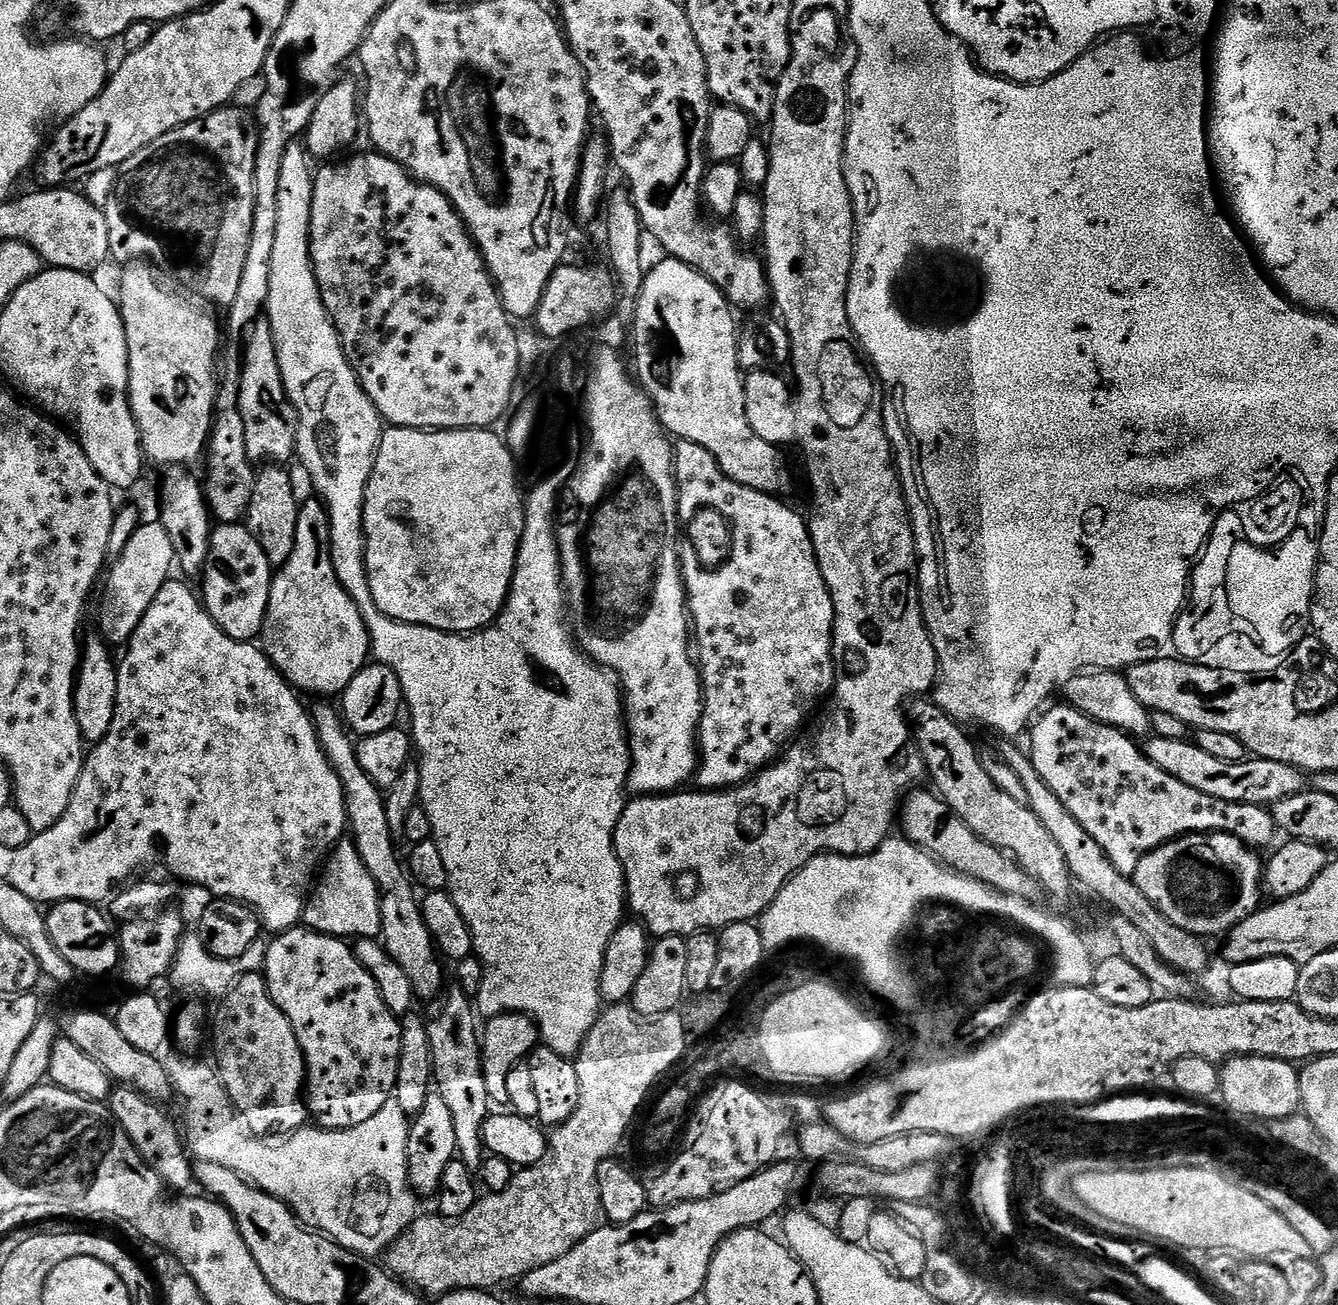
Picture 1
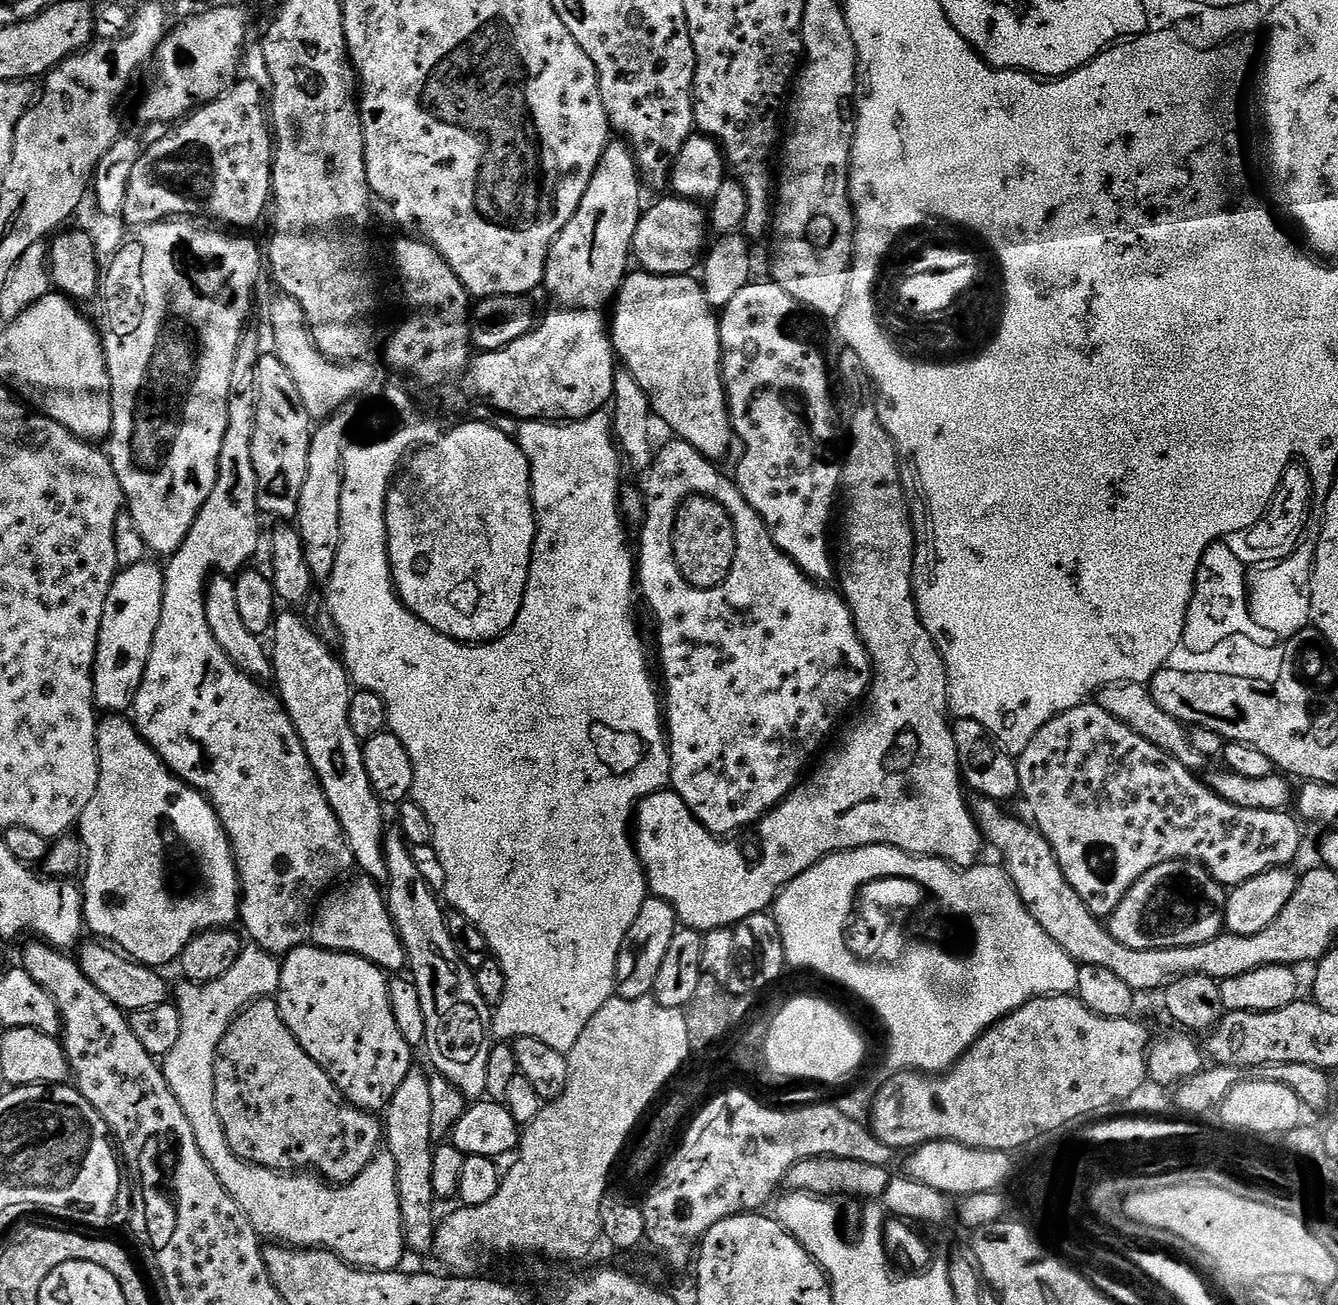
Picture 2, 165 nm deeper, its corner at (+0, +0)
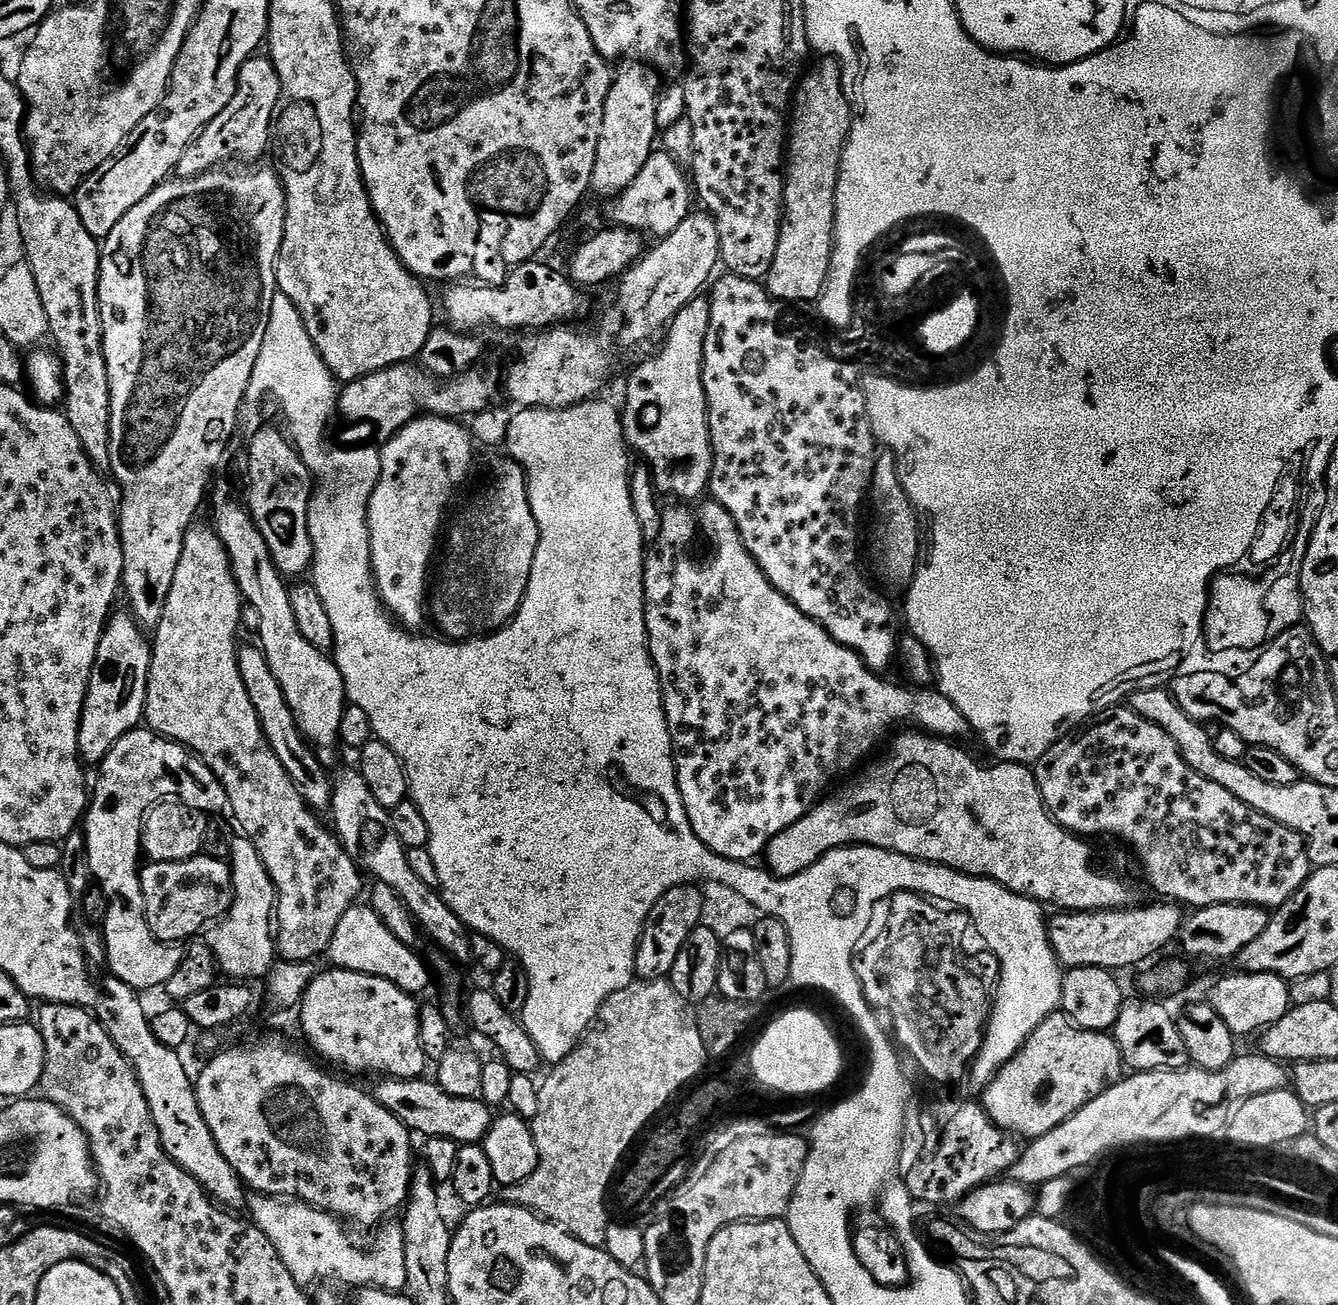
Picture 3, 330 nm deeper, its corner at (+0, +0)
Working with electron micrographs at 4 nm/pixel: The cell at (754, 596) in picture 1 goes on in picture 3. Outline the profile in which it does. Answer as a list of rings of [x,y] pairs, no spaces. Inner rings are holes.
[[[708,498],[703,502],[694,502],[694,510],[702,510],[704,518],[712,520],[708,532],[710,532],[712,540],[716,542],[716,554],[712,558],[714,562],[710,560],[706,570],[702,570],[700,566],[682,568],[682,562],[686,560],[686,548],[690,542],[690,526],[686,522],[684,502],[673,503],[673,508],[665,507],[662,518],[662,534],[658,534],[658,538],[651,541],[646,552],[644,617],[648,631],[648,653],[652,655],[652,664],[655,666],[657,674],[660,675],[660,689],[664,695],[664,709],[668,719],[668,729],[672,735],[672,757],[676,760],[676,785],[682,794],[682,802],[686,806],[690,826],[694,830],[694,834],[698,834],[698,838],[702,838],[705,846],[714,850],[718,855],[731,860],[752,862],[757,859],[755,856],[763,857],[767,853],[768,844],[775,836],[782,834],[782,830],[794,826],[794,822],[798,822],[815,804],[819,804],[831,789],[828,787],[839,776],[844,776],[851,768],[858,767],[879,746],[880,739],[883,738],[887,728],[892,728],[895,724],[908,726],[911,725],[908,724],[911,720],[917,720],[921,724],[917,724],[921,729],[927,730],[933,736],[943,737],[949,742],[960,742],[964,735],[969,735],[970,729],[963,719],[956,718],[956,721],[944,732],[945,705],[941,703],[942,697],[935,687],[912,686],[916,688],[907,692],[906,689],[899,688],[896,684],[887,684],[884,678],[877,679],[880,680],[877,684],[872,680],[864,680],[861,684],[852,684],[856,680],[856,668],[858,670],[864,668],[864,660],[861,656],[854,650],[839,644],[817,620],[802,614],[802,610],[798,610],[798,606],[794,606],[794,602],[790,598],[786,598],[768,581],[766,574],[750,554],[750,550],[746,550],[732,515],[722,514],[721,504]]]

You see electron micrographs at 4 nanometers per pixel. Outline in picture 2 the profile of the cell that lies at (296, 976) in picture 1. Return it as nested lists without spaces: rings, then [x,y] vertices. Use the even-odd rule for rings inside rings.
[[[305,942],[287,953],[280,965],[280,1013],[296,1041],[318,1062],[318,1066],[338,1086],[338,1090],[358,1109],[373,1114],[387,1108],[390,1098],[402,1086],[402,1078],[413,1071],[414,1049],[402,1038],[398,1022],[394,1022],[394,1010],[388,993],[389,977],[383,968],[371,964],[366,958],[331,952]]]

